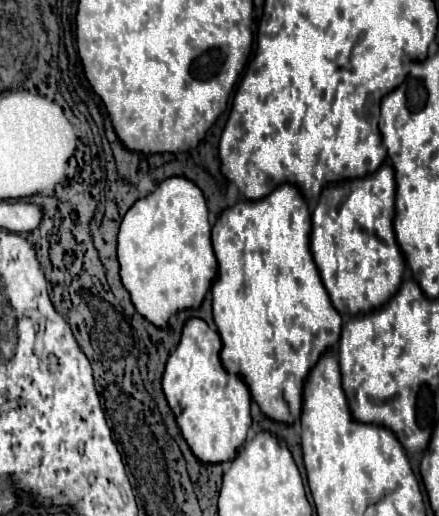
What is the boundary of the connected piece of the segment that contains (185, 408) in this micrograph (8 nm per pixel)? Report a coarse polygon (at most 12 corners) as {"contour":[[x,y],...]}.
{"contour":[[186,320],[162,386],[202,462],[232,460],[250,390],[222,340]]}

